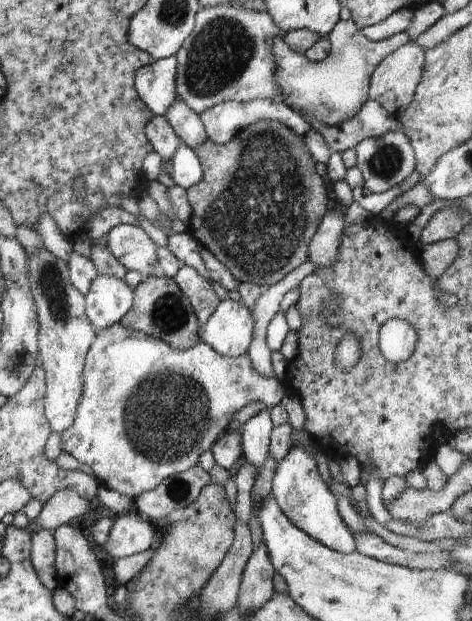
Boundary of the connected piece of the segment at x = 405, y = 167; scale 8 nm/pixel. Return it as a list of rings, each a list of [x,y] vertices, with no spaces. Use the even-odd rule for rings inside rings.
[[[389,131],[375,139],[365,139],[355,148],[356,168],[361,171],[365,188],[370,194],[381,194],[399,186],[415,172],[416,159],[409,137],[404,131]]]

